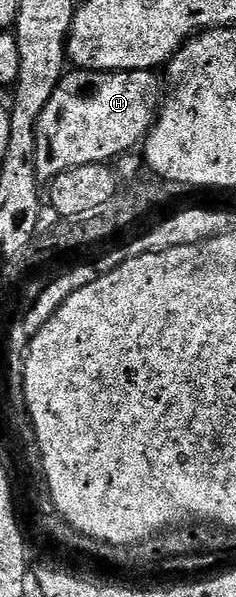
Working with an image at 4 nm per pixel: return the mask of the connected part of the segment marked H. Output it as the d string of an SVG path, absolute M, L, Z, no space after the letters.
M73 68L65 72L58 87L54 87L54 95L50 95L50 103L46 103L46 111L42 111L36 128L38 139L36 170L41 182L51 183L58 175L62 175L62 171L70 171L86 163L102 165L111 162L113 160L111 157L120 159L131 154L135 150L132 148L136 144L139 146L156 124L162 104L162 81L156 76L151 69L99 73L93 69Z

